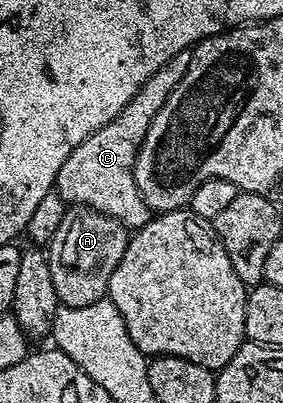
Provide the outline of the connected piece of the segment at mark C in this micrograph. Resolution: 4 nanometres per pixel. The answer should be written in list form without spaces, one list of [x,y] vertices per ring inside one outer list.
[[[192,49],[179,51],[179,55],[171,55],[139,91],[135,91],[135,99],[111,119],[99,131],[95,131],[86,141],[79,143],[71,155],[59,167],[59,175],[55,186],[56,193],[70,206],[86,205],[108,217],[114,217],[119,224],[130,231],[142,229],[151,216],[147,203],[143,203],[141,193],[133,178],[135,159],[139,155],[139,147],[159,111],[163,111],[163,103],[179,87],[183,75],[187,75],[187,67],[191,67]]]

